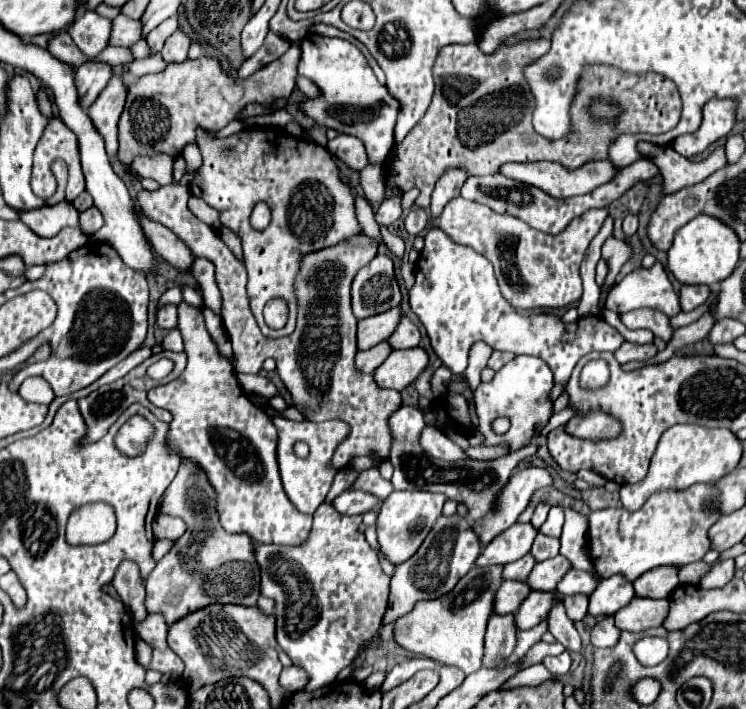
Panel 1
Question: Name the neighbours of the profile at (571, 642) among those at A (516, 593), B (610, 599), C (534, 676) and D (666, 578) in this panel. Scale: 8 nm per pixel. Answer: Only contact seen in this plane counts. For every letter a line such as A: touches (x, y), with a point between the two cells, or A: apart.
A: apart
B: apart
C: apart
D: apart

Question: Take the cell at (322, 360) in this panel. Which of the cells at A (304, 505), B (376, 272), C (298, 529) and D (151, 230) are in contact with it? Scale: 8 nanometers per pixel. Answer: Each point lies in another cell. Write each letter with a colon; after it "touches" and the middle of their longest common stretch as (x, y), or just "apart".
A: touches (334, 451)
B: touches (351, 287)
C: touches (232, 367)
D: touches (169, 229)

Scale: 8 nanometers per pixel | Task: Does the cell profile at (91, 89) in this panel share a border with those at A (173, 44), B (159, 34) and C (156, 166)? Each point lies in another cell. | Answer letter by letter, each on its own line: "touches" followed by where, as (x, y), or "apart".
A: apart
B: apart
C: apart

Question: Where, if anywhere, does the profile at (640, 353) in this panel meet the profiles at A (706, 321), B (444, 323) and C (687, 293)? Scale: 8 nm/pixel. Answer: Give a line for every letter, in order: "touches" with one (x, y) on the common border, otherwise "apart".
A: touches (641, 361)
B: touches (620, 347)
C: apart

